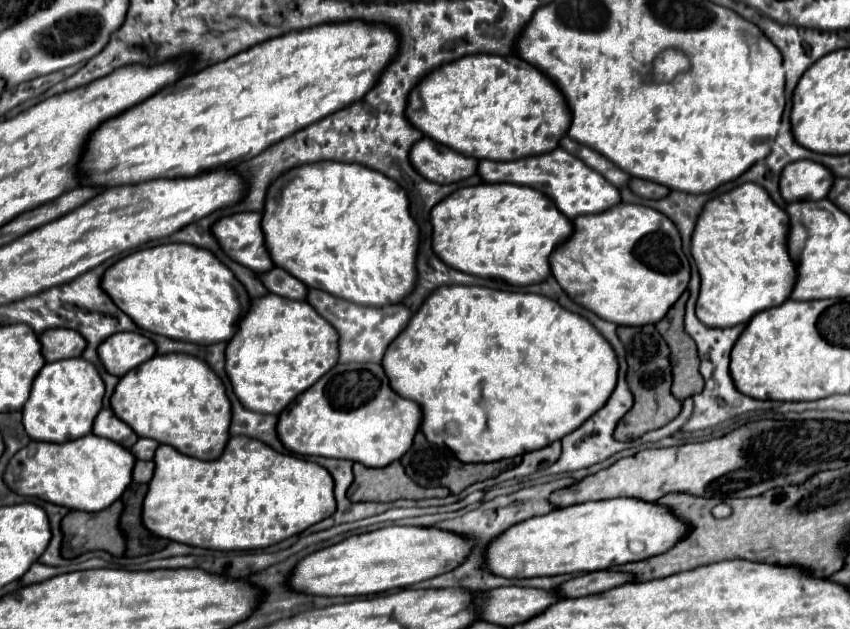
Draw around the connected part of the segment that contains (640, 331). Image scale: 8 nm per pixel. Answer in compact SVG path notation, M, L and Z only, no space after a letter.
M648 324L646 328L630 328L630 326L618 326L618 336L626 346L626 360L628 360L628 386L634 394L634 406L632 410L620 420L616 426L614 438L616 440L636 440L644 436L650 430L662 428L674 416L678 416L682 402L672 396L672 368L670 368L670 348L664 342L664 338L658 334L654 324Z

